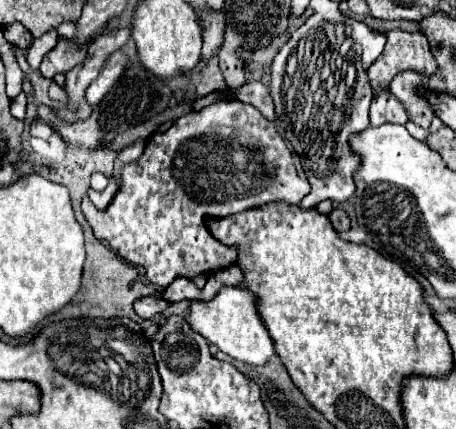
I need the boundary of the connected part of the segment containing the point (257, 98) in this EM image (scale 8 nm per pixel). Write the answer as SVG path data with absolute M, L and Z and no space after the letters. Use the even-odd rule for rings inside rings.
M244 84L236 90L236 98L240 98L242 102L250 102L254 108L258 108L262 112L264 118L268 118L270 122L276 122L276 116L274 116L274 102L268 94L268 88L264 84Z

